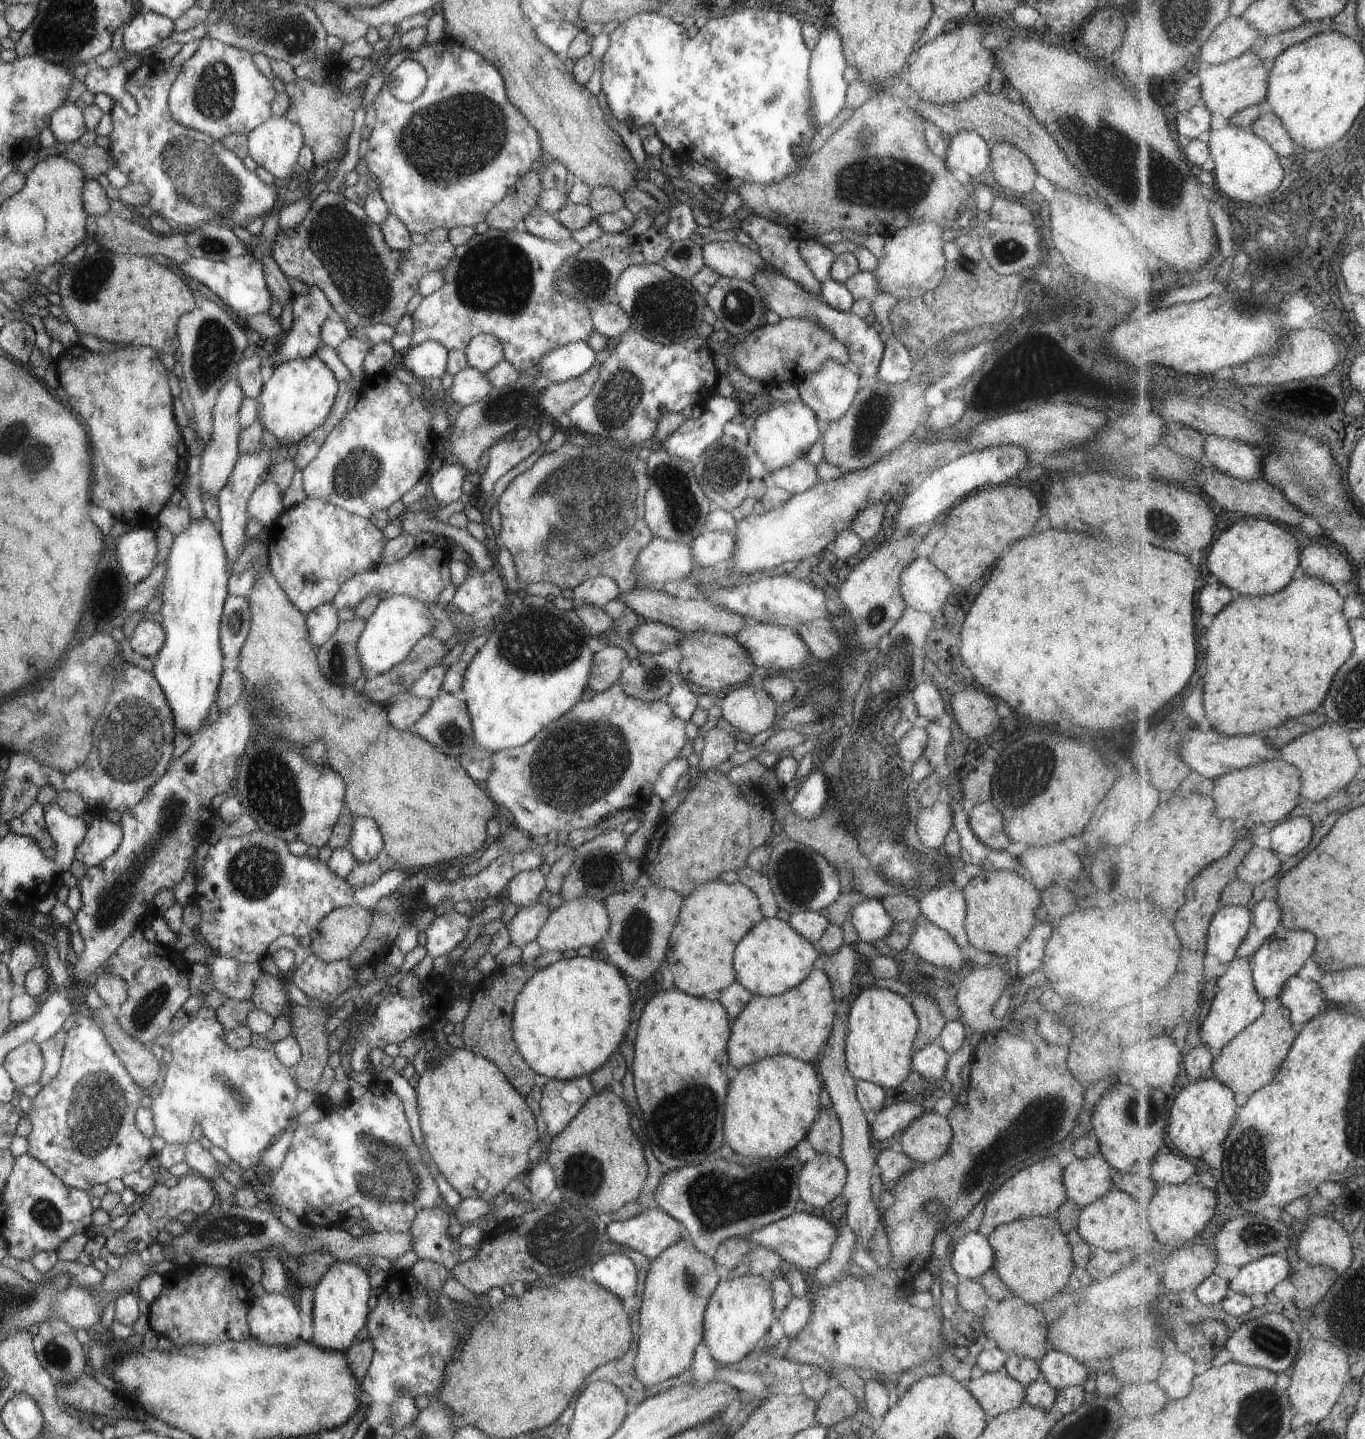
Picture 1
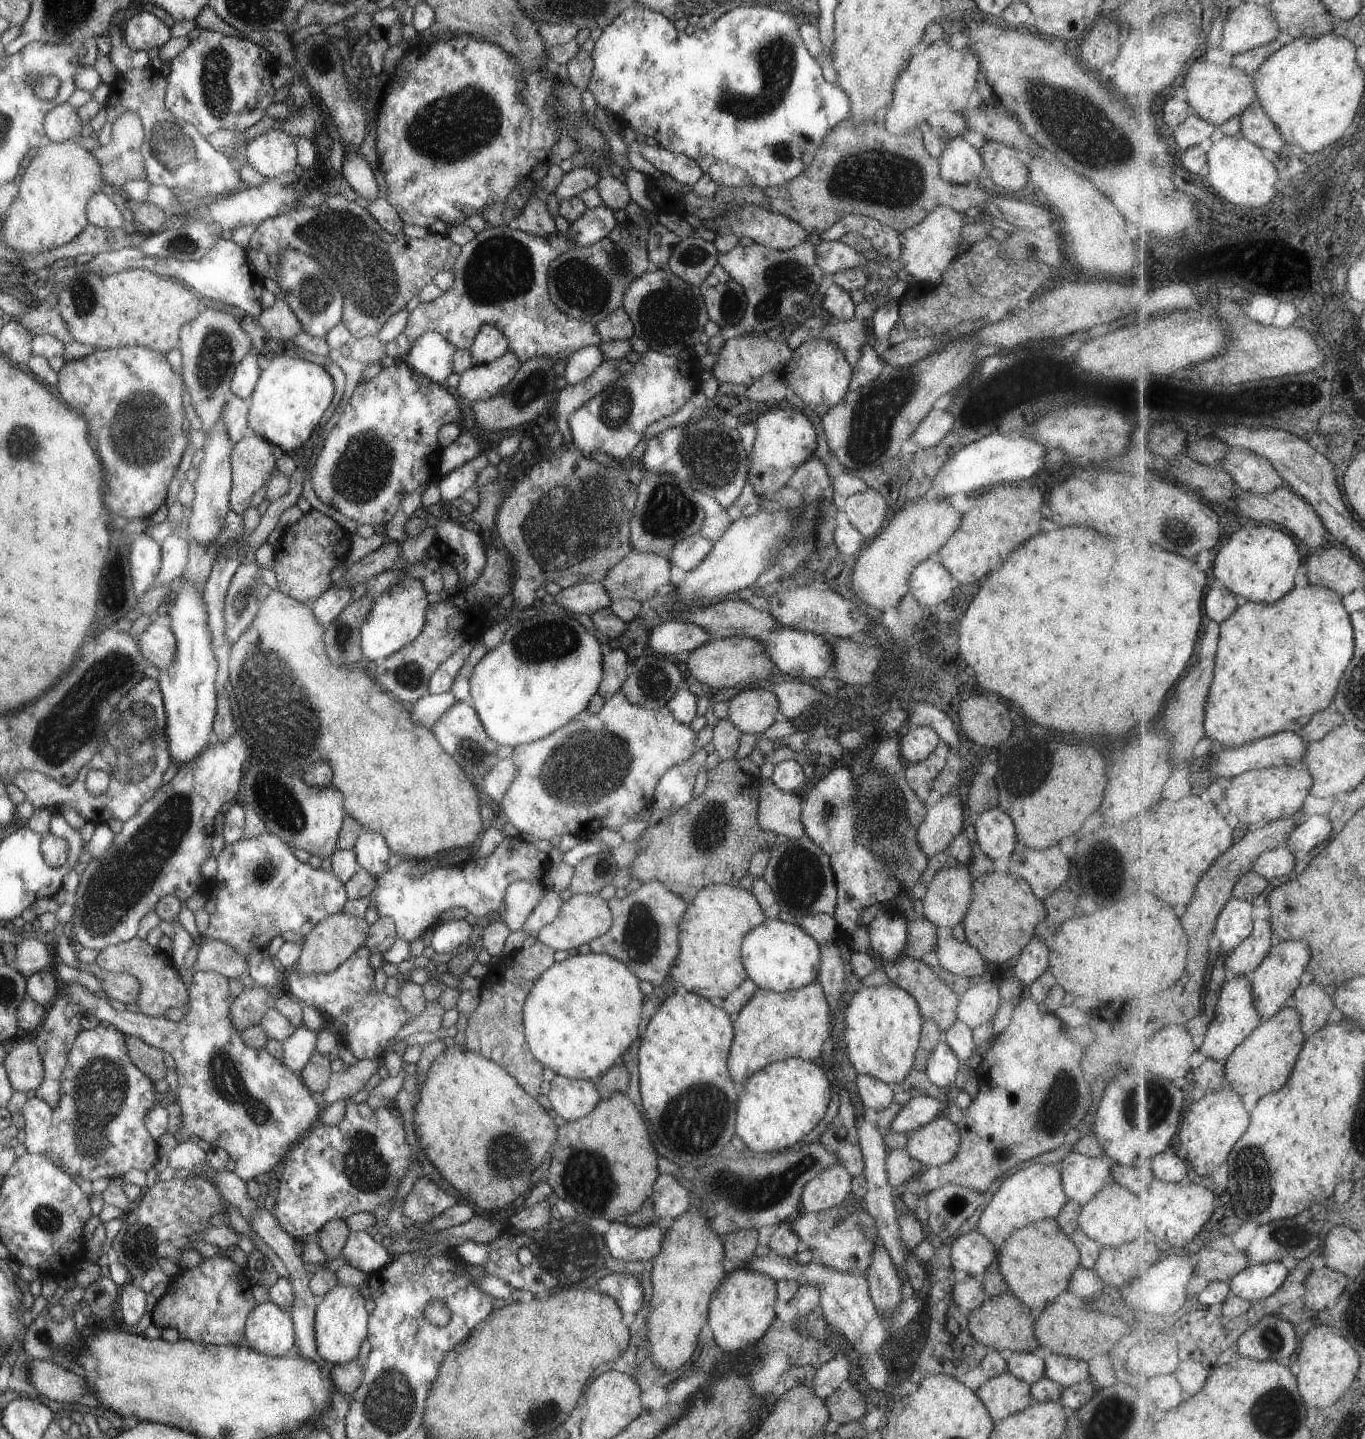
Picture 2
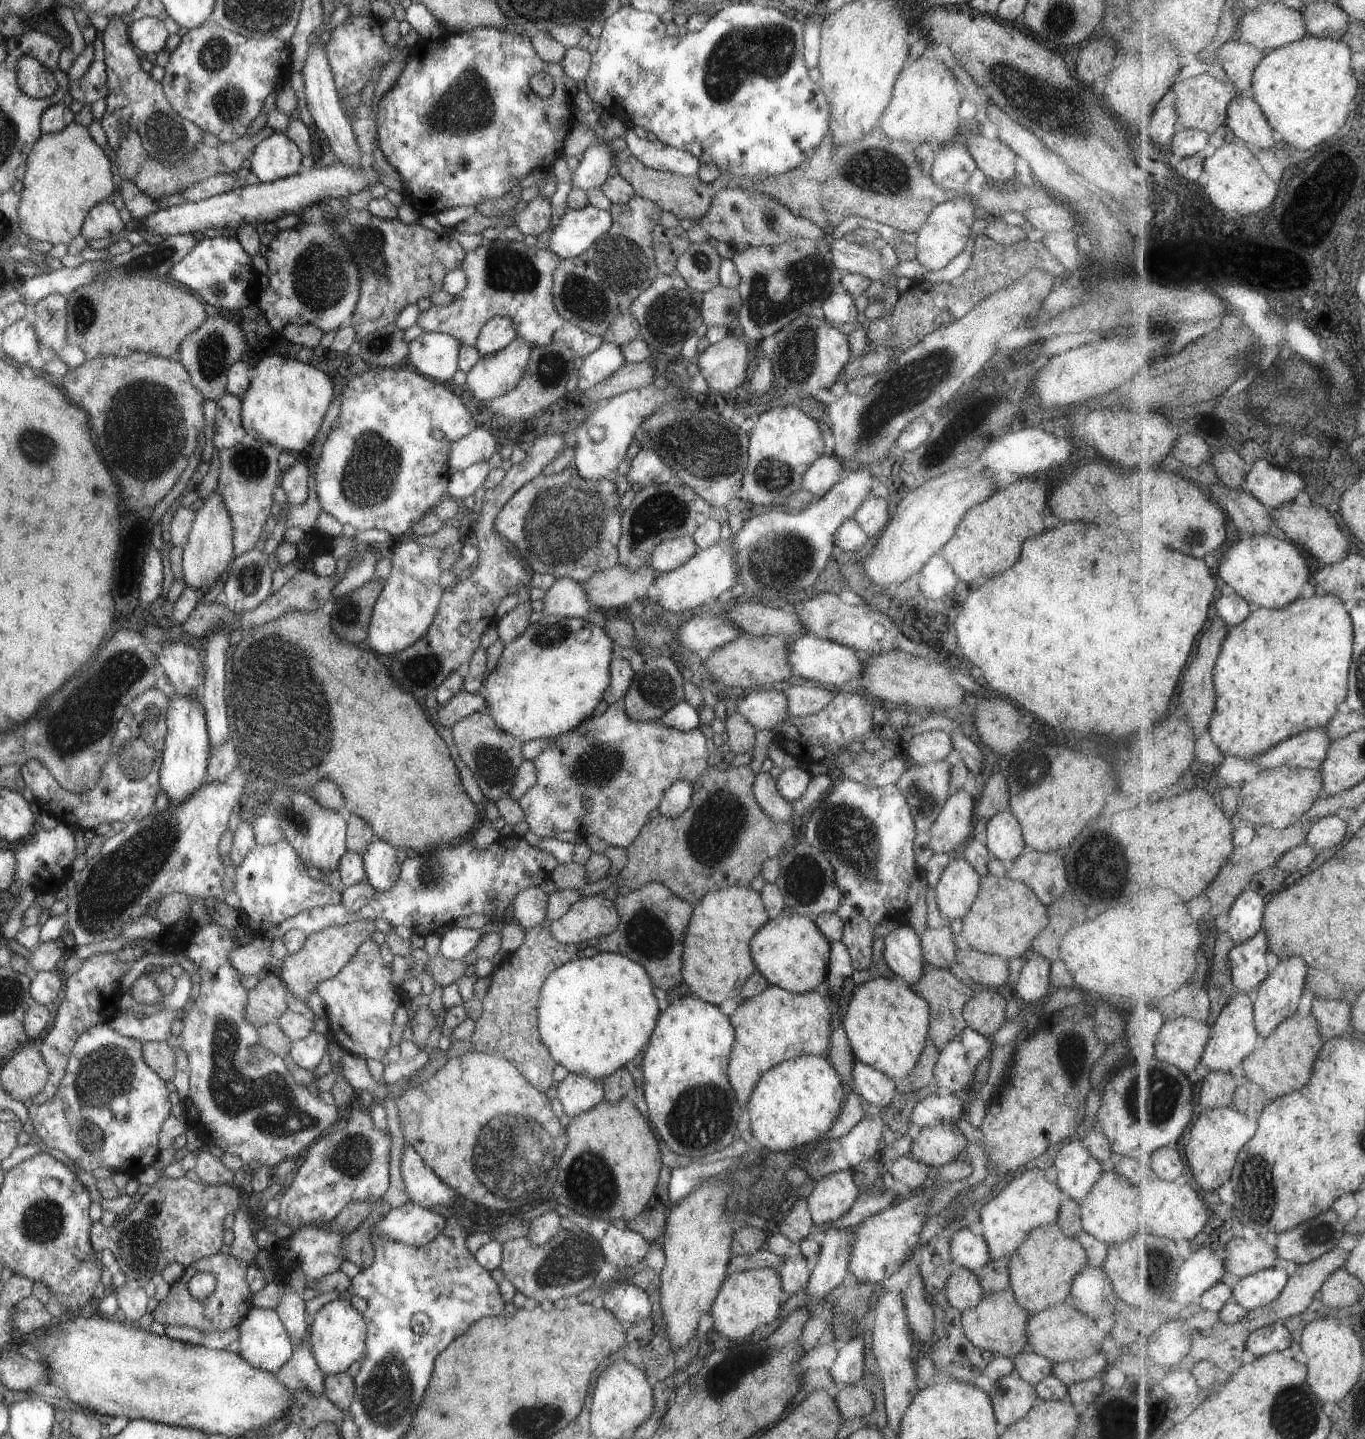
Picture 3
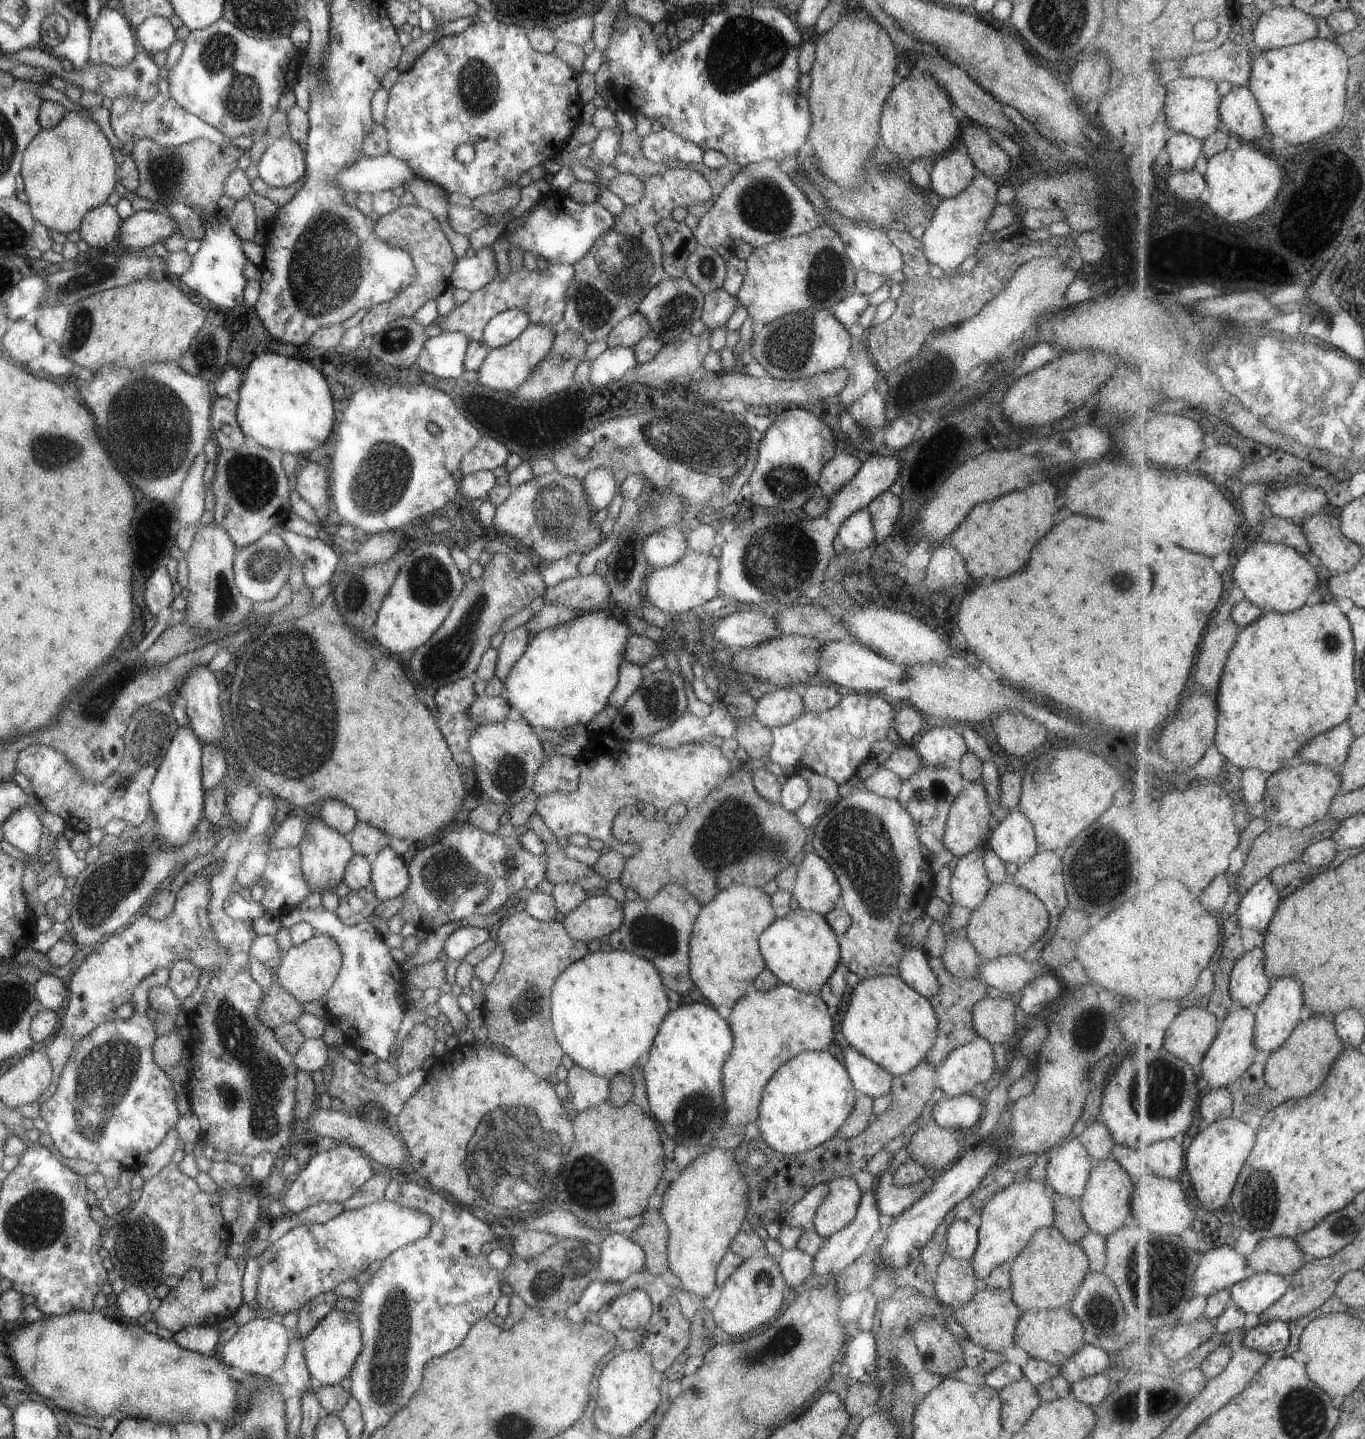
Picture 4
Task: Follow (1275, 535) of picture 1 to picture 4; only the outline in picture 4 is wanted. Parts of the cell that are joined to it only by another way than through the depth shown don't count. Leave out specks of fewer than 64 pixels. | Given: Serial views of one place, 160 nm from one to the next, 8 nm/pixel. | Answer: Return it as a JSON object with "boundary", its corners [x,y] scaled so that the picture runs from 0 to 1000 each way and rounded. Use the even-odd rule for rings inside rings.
{"boundary":[[[921,375],[905,389],[903,404],[908,406],[912,416],[905,420],[903,427],[911,437],[926,426],[937,425],[943,427],[954,423],[959,414],[966,409],[965,395],[950,384],[949,381],[940,377]]]}

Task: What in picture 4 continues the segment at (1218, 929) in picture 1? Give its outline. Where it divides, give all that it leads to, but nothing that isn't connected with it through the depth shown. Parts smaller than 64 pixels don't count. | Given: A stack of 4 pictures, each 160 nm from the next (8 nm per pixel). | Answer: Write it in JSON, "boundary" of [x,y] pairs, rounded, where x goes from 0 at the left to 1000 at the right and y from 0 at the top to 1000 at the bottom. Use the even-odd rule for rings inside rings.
{"boundary":[[[931,609],[920,613],[908,628],[908,642],[911,646],[922,646],[927,650],[938,628],[938,618]]]}

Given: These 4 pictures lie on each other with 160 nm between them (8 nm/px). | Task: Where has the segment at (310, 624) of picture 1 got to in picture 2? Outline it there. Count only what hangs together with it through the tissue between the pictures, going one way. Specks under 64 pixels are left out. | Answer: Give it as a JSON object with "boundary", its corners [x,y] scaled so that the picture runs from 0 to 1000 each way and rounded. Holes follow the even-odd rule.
{"boundary":[[[242,407],[226,420],[229,429],[239,436],[257,418],[258,409]]]}

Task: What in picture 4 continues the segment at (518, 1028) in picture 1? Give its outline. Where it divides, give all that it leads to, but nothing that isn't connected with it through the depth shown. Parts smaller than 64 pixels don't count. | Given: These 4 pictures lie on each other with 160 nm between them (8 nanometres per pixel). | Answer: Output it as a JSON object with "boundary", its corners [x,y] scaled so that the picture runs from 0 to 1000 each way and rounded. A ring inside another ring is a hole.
{"boundary":[[[445,660],[445,662],[430,662],[427,666],[419,669],[405,683],[404,687],[404,702],[403,702],[403,711],[405,713],[405,719],[407,719],[407,723],[408,726],[411,727],[412,732],[419,737],[420,739],[424,740],[426,743],[429,743],[431,746],[444,749],[445,751],[449,747],[459,744],[467,738],[467,735],[470,732],[473,732],[477,728],[478,726],[478,721],[483,716],[483,712],[486,710],[486,708],[491,703],[489,700],[489,688],[486,685],[485,680],[483,678],[482,674],[475,669],[473,666],[464,664],[459,660]]]}

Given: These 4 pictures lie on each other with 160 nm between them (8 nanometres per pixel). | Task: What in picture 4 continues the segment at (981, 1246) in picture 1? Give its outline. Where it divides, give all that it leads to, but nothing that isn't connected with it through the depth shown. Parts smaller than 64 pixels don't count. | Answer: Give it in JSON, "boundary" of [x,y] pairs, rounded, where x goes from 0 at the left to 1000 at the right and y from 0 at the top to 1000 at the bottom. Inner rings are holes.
{"boundary":[[[701,847],[696,849],[692,858],[693,871],[710,876],[716,864],[716,855],[716,853],[709,849]]]}

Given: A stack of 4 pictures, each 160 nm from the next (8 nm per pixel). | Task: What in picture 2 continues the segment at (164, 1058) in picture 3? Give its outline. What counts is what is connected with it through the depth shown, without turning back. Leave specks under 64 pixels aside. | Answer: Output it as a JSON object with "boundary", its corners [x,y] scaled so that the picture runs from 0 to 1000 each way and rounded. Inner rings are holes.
{"boundary":[[[92,719],[92,731],[95,738],[111,752],[121,750],[122,741],[119,739],[119,732],[115,728],[108,727],[102,721]]]}

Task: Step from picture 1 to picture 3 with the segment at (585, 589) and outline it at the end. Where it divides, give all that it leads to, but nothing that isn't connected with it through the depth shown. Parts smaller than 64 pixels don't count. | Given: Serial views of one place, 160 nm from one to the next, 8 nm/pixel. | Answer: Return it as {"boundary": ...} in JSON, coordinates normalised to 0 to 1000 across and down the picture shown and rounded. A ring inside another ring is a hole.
{"boundary":[[[416,400],[409,402],[397,416],[398,427],[428,429],[433,421],[426,409]]]}

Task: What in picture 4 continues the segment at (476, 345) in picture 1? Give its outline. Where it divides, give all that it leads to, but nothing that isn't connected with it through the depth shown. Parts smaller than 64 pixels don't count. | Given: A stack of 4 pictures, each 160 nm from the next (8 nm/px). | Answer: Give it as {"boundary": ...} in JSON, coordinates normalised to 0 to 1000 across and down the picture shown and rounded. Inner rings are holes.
{"boundary":[[[370,215],[358,222],[354,227],[352,237],[359,243],[370,240],[379,235],[388,225],[387,220],[382,215]]]}

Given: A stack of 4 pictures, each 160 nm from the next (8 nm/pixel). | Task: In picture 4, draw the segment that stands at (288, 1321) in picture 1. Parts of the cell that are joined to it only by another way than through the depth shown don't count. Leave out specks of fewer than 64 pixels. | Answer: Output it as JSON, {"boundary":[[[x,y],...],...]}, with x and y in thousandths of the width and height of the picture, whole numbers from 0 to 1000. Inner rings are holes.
{"boundary":[[[186,915],[177,921],[168,931],[162,934],[160,942],[168,950],[172,949],[177,953],[183,953],[189,958],[197,958],[208,946],[211,930],[211,924],[206,921],[204,916]]]}

